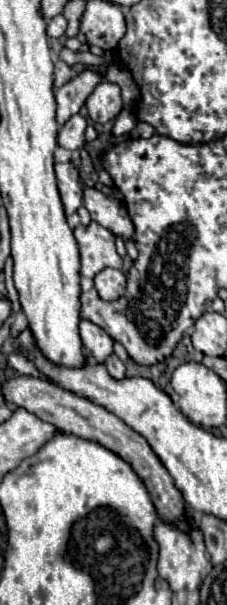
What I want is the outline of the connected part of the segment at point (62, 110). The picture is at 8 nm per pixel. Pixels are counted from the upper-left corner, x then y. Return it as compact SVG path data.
M87 69L81 75L73 77L69 83L65 83L57 91L55 101L57 101L57 123L59 125L65 125L71 115L81 111L81 107L85 105L87 97L93 93L99 81L103 81L103 75Z

